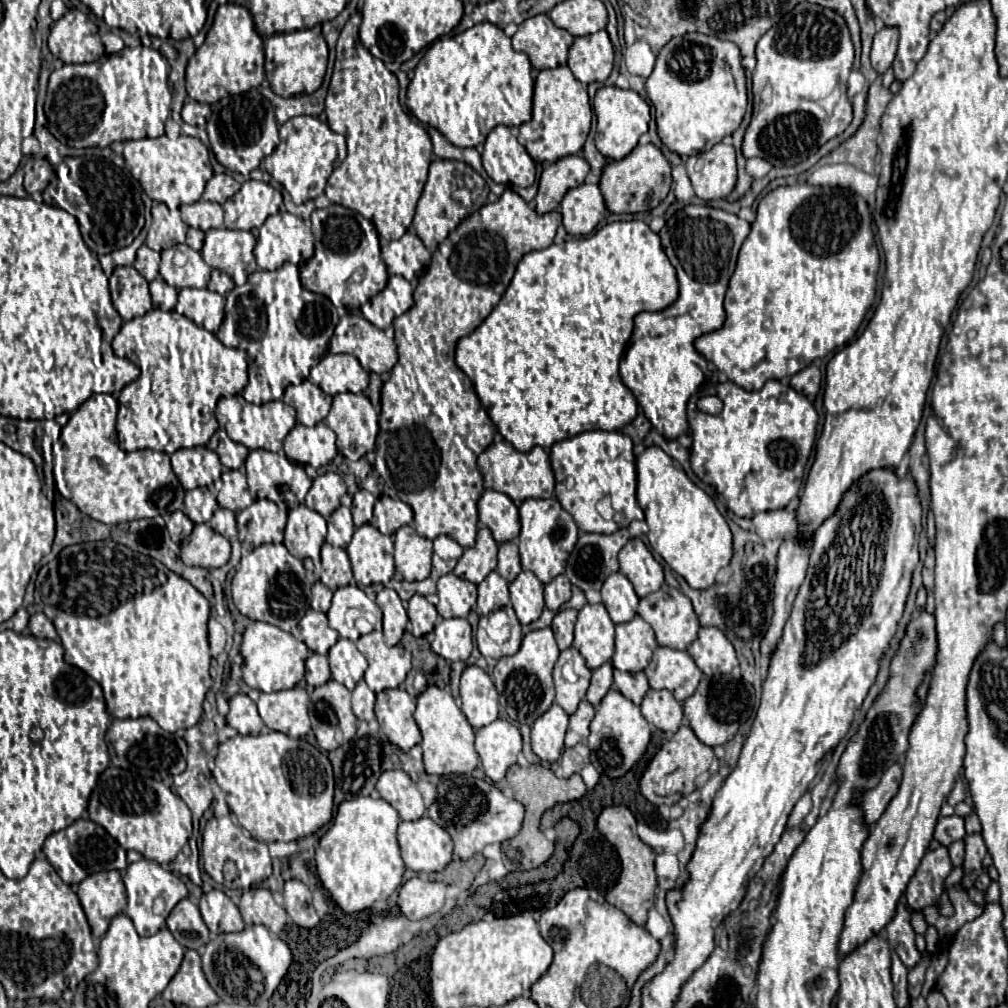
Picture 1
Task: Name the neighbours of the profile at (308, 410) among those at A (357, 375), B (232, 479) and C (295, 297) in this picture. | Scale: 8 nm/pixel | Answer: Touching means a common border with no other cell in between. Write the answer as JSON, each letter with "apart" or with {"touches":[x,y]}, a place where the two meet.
{"A":{"touches":[320,388]},"B":"apart","C":{"touches":[292,384]}}

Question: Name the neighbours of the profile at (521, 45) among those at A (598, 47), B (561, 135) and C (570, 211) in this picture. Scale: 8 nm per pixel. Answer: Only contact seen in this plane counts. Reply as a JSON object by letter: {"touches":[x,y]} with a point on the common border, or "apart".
{"A":{"touches":[568,50]},"B":{"touches":[550,67]},"C":"apart"}

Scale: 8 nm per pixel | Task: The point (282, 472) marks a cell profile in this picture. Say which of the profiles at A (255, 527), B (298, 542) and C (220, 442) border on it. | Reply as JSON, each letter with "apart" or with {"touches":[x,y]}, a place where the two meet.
{"A":{"touches":[274,503]},"B":{"touches":[295,507]},"C":{"touches":[245,459]}}

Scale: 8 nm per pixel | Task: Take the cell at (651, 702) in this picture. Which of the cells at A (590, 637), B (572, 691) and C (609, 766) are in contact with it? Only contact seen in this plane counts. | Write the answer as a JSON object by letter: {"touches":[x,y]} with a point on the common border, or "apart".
{"A":"apart","B":"apart","C":{"touches":[644,717]}}

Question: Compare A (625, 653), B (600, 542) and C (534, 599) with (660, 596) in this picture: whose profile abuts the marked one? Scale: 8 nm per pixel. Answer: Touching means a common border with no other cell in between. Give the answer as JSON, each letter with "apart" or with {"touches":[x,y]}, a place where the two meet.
{"A":{"touches":[650,627]},"B":"apart","C":"apart"}

